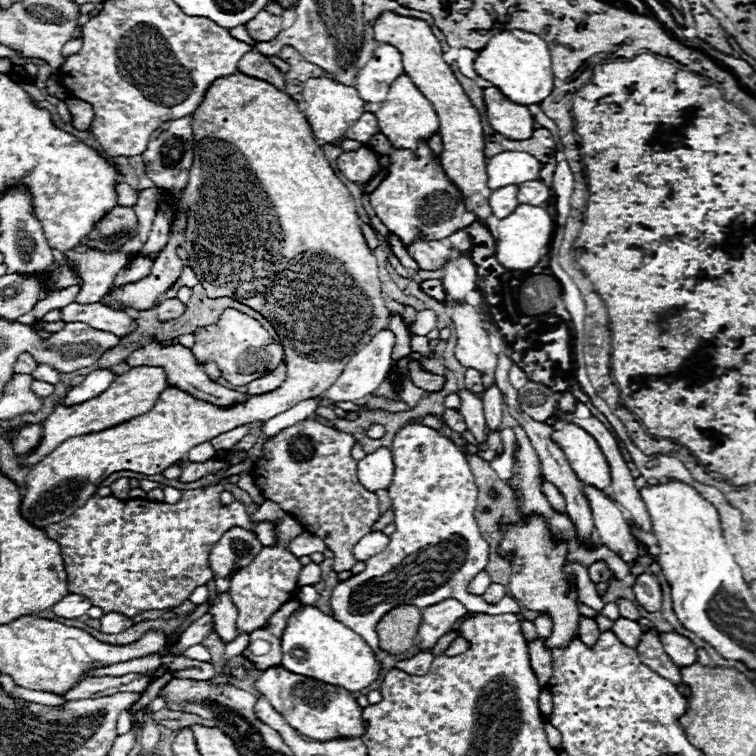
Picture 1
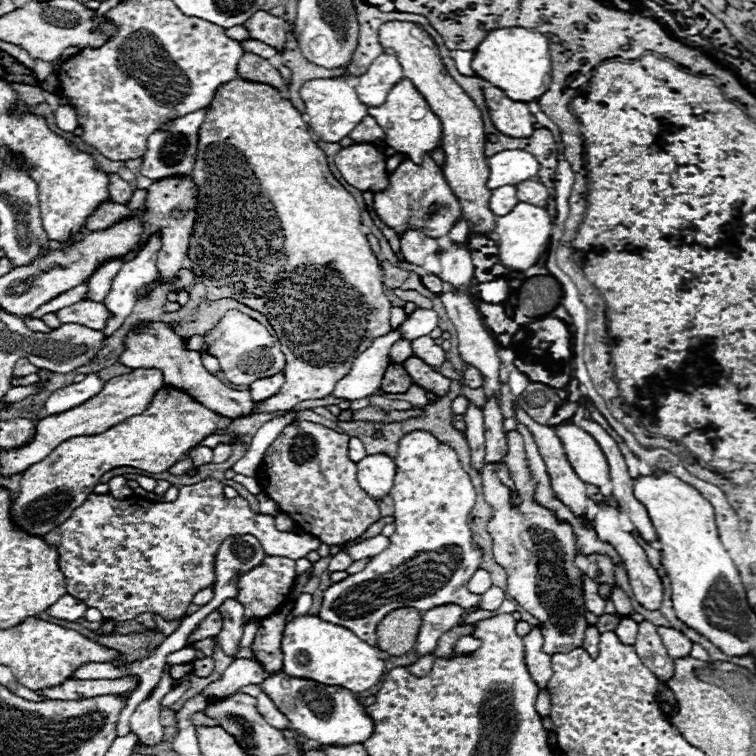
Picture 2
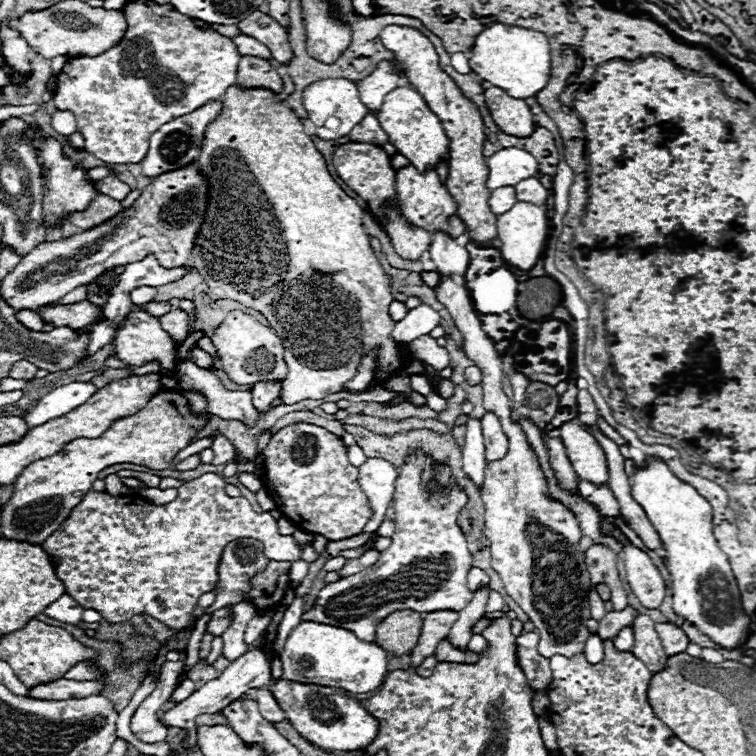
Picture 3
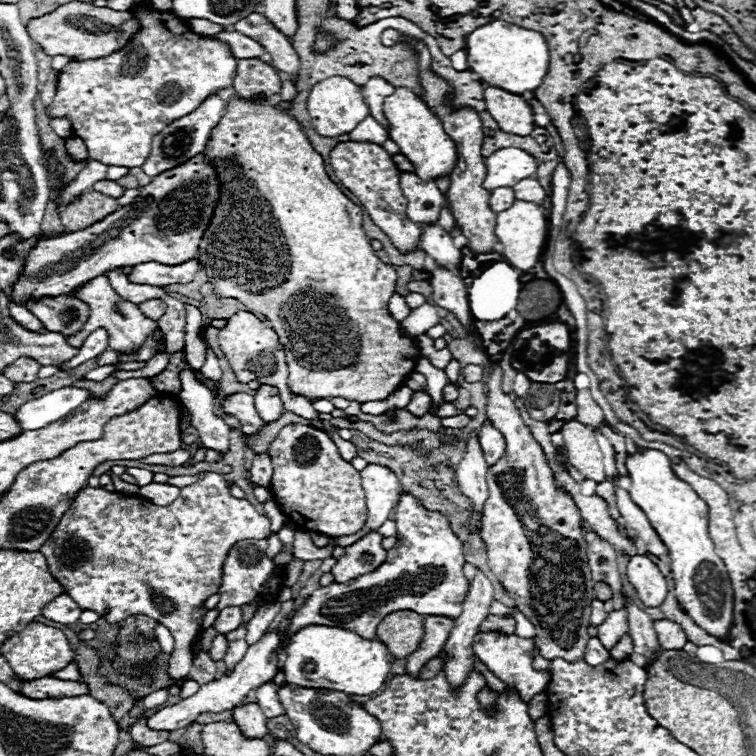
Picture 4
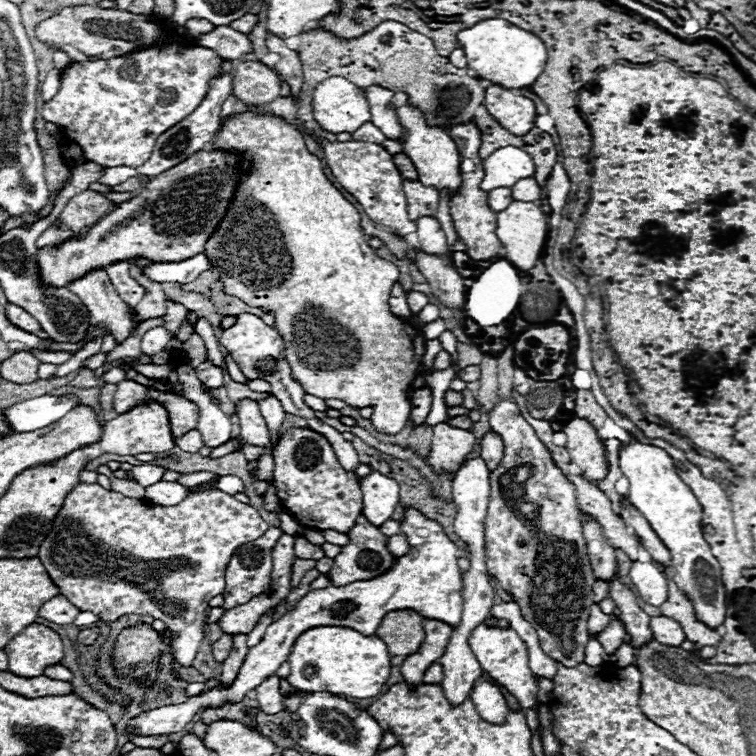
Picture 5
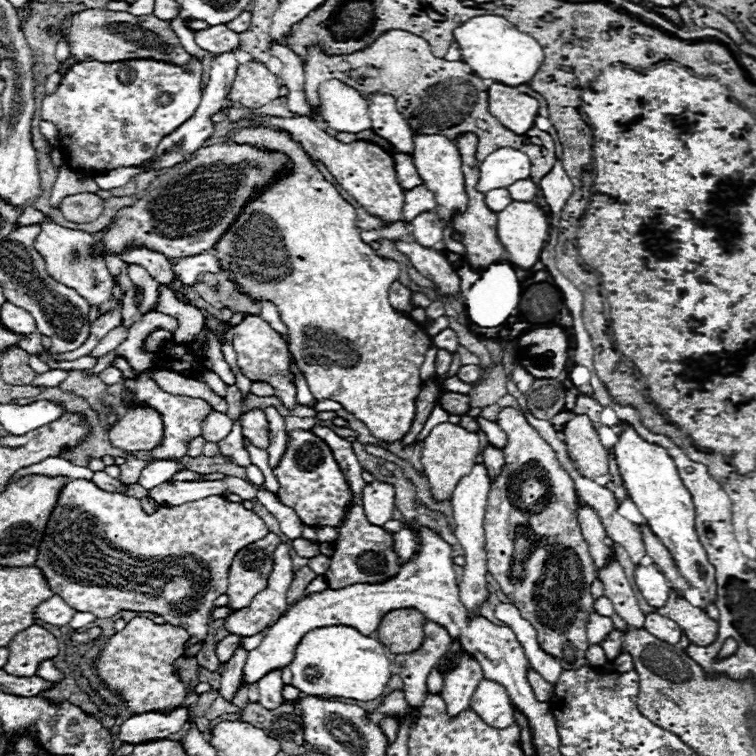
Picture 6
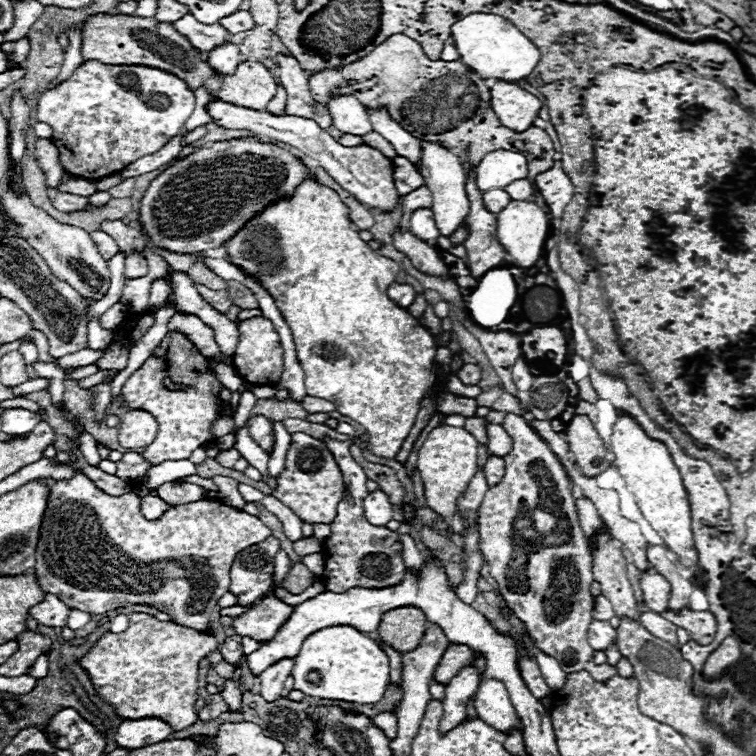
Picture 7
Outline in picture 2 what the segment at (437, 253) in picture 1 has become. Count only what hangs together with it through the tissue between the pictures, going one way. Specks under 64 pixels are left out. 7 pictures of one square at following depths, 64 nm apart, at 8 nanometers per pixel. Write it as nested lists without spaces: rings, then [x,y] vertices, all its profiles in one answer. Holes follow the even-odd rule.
[[[410,230],[406,232],[402,238],[400,238],[400,246],[402,246],[402,254],[408,262],[416,264],[416,266],[422,266],[424,264],[424,258],[428,254],[436,254],[440,250],[438,242],[424,236],[420,230]]]

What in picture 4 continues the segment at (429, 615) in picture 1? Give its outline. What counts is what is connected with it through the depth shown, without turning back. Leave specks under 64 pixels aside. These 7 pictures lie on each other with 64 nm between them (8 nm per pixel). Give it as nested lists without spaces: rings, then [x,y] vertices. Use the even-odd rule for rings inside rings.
[[[424,616],[424,636],[422,642],[418,644],[418,648],[406,658],[406,672],[410,676],[418,676],[418,672],[422,670],[422,666],[436,658],[440,654],[440,650],[444,648],[448,634],[454,626],[452,618],[446,616]]]

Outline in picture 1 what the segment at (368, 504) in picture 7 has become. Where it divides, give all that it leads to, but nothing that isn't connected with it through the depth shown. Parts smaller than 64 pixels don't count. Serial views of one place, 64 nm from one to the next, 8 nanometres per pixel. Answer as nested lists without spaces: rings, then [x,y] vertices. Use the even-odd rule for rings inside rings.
[[[384,446],[372,454],[366,454],[362,460],[358,460],[358,480],[368,490],[388,488],[392,476],[394,476],[392,452]]]

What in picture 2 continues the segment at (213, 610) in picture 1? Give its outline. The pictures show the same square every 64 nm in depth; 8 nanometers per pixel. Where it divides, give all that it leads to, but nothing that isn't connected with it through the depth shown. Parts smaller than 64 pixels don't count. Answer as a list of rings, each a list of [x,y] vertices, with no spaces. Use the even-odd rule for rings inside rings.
[[[226,600],[218,612],[222,614],[222,630],[218,632],[218,640],[222,644],[222,650],[228,656],[234,656],[238,652],[236,644],[242,638],[242,630],[244,630],[244,608],[240,602],[236,600]]]

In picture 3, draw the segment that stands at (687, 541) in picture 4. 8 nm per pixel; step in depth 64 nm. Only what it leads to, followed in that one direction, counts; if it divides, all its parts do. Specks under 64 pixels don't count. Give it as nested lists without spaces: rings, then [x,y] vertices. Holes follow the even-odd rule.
[[[650,458],[646,468],[632,476],[632,498],[646,510],[666,550],[666,568],[672,576],[674,612],[726,650],[740,648],[750,634],[750,616],[740,604],[740,590],[728,556],[718,548],[712,532],[712,508],[696,488],[676,478],[670,468]]]

